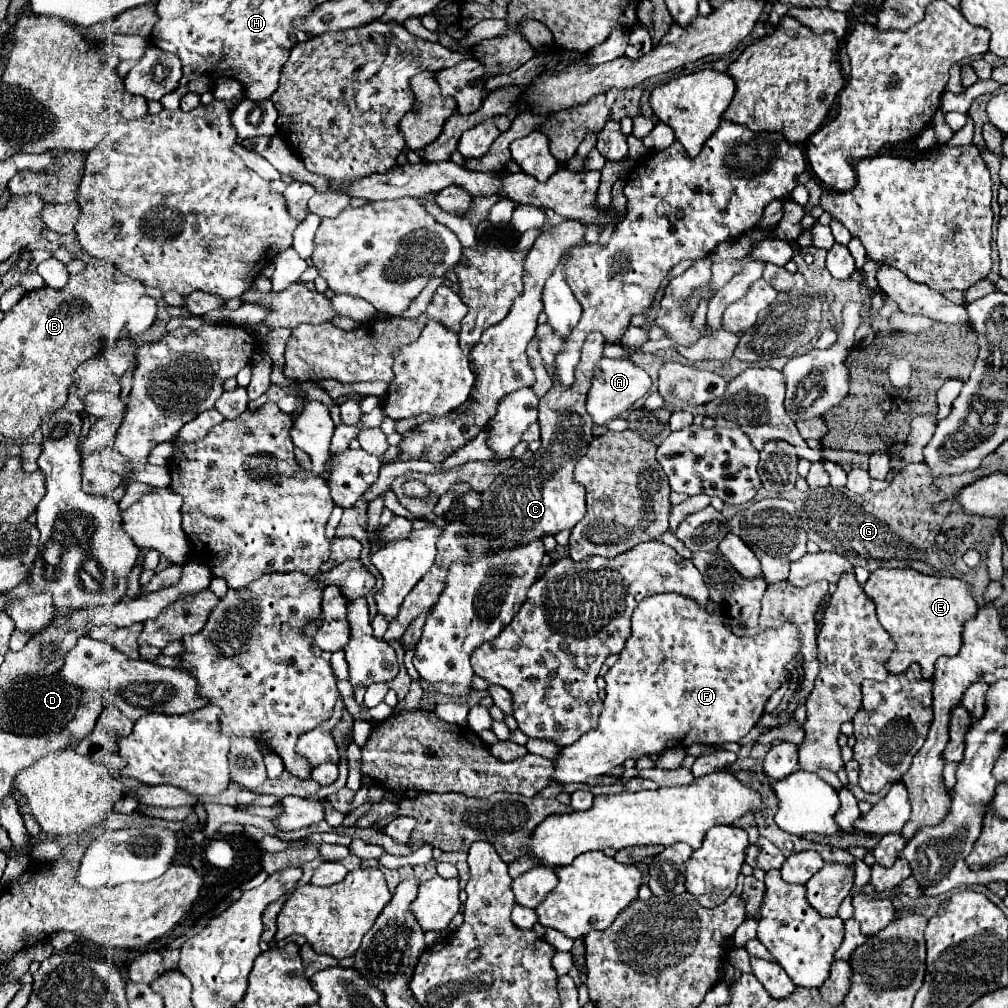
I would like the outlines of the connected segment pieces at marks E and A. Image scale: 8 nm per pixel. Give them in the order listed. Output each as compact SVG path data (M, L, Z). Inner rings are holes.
M889 568L871 572L863 590L877 606L877 618L897 644L887 662L893 674L905 672L913 662L923 670L923 678L931 680L935 660L939 656L955 656L963 646L965 620L975 618L979 606L971 594L973 584L961 578L943 578L921 574L913 568Z
M603 358L595 366L595 376L593 376L593 386L587 396L587 412L591 414L595 424L605 424L607 420L613 420L621 416L625 410L633 406L641 396L645 396L651 388L651 376L633 364L629 358Z

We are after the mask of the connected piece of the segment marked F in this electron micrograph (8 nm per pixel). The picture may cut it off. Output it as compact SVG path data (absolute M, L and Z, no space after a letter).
M663 592L643 598L633 612L633 632L625 642L615 666L605 674L605 706L597 728L579 742L565 746L555 758L555 778L561 784L587 782L619 768L625 760L647 754L661 754L667 748L687 748L691 744L739 742L757 724L769 696L791 678L785 668L801 650L799 628L783 620L779 628L761 630L755 636L739 638L707 606L675 592Z

